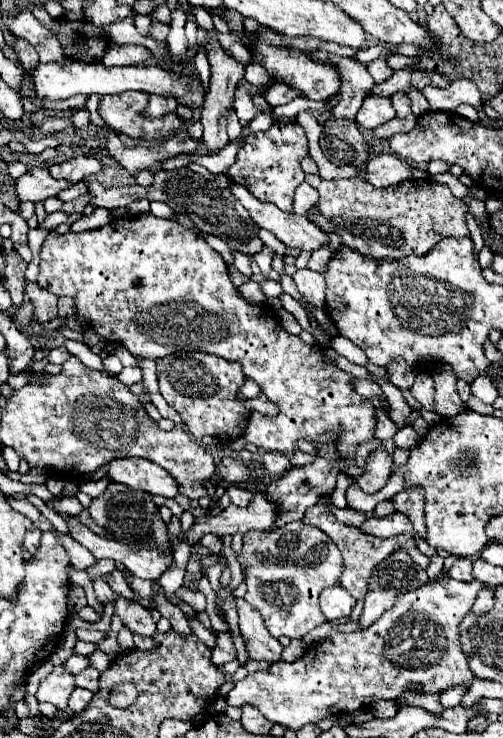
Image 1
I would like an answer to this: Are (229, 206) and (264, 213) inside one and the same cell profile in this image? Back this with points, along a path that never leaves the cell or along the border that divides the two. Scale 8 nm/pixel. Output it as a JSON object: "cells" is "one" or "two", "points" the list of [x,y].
{"cells":"two","points":[[228,188],[234,195],[234,198],[237,198],[242,203],[242,206],[250,211],[252,220],[258,223],[259,228]]}

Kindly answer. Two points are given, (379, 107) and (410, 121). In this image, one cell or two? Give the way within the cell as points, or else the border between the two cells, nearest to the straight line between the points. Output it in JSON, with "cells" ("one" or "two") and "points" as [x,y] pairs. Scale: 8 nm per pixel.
{"cells":"two","points":[[373,131],[376,128],[378,128],[378,126],[384,124],[384,122],[388,122],[388,120],[392,120],[392,118],[397,117]]}

